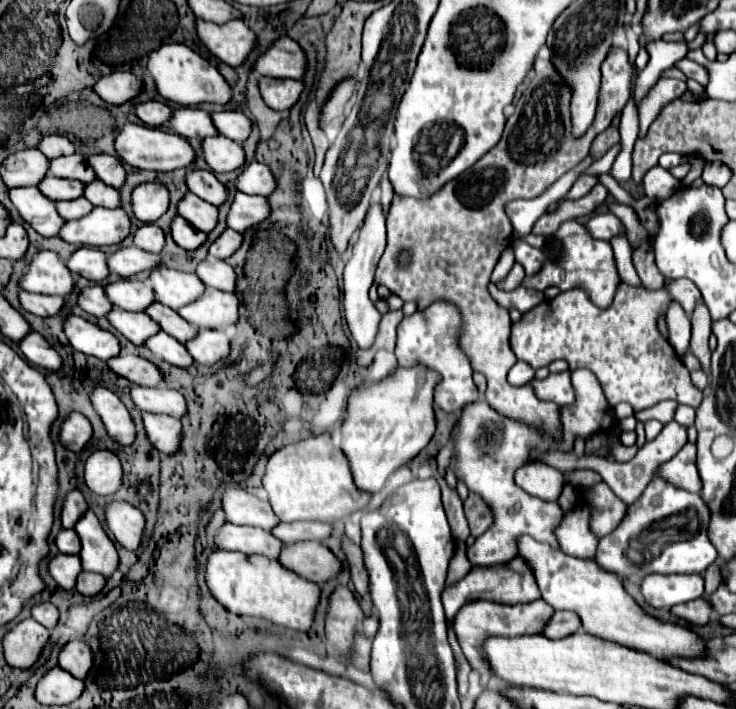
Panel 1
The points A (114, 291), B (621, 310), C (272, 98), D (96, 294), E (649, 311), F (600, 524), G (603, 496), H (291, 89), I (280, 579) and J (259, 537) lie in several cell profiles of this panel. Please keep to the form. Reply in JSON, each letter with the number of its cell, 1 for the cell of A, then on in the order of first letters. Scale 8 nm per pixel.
{"A":1,"B":2,"C":3,"D":4,"E":2,"F":5,"G":5,"H":3,"I":6,"J":7}

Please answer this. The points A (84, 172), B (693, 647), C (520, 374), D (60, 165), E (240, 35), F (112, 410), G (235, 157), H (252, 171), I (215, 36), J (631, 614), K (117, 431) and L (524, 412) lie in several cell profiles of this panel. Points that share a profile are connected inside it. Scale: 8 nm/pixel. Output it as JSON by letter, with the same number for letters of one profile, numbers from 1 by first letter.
{"A":1,"B":2,"C":3,"D":1,"E":4,"F":5,"G":6,"H":7,"I":4,"J":2,"K":5,"L":8}

